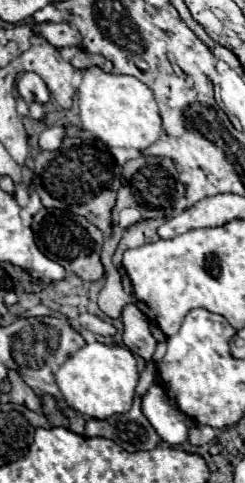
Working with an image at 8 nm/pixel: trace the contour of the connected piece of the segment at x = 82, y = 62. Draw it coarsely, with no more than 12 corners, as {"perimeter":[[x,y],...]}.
{"perimeter":[[86,51],[74,57],[76,69],[98,65],[112,71],[112,63],[102,55],[90,55]]}

